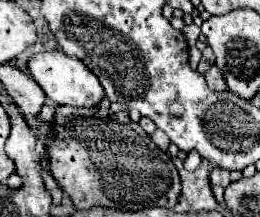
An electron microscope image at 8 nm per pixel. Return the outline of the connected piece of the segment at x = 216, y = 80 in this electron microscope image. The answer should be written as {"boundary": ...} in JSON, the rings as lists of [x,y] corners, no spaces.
{"boundary":[[[213,66],[213,68],[205,74],[205,80],[207,80],[207,84],[209,84],[209,88],[211,88],[213,92],[225,92],[225,90],[227,90],[225,78],[223,78],[223,74],[219,72],[217,66]]]}

